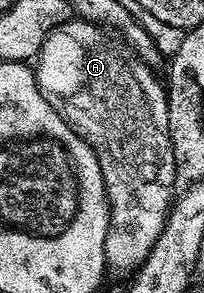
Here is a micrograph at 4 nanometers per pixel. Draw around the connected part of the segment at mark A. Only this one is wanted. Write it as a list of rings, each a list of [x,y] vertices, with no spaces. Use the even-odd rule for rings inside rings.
[[[78,17],[68,19],[47,34],[33,70],[41,97],[45,97],[45,101],[49,101],[49,105],[53,105],[65,122],[90,145],[101,165],[101,177],[107,186],[107,207],[111,210],[111,224],[105,237],[108,268],[112,272],[132,272],[151,251],[167,221],[173,202],[171,189],[176,186],[164,84],[155,80],[151,72],[154,70],[143,63],[122,38],[100,24]]]

